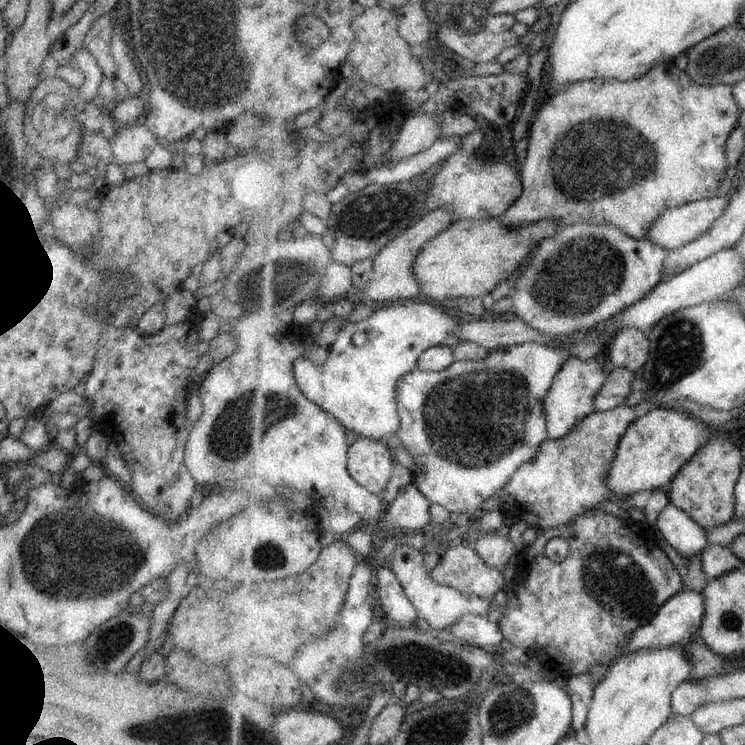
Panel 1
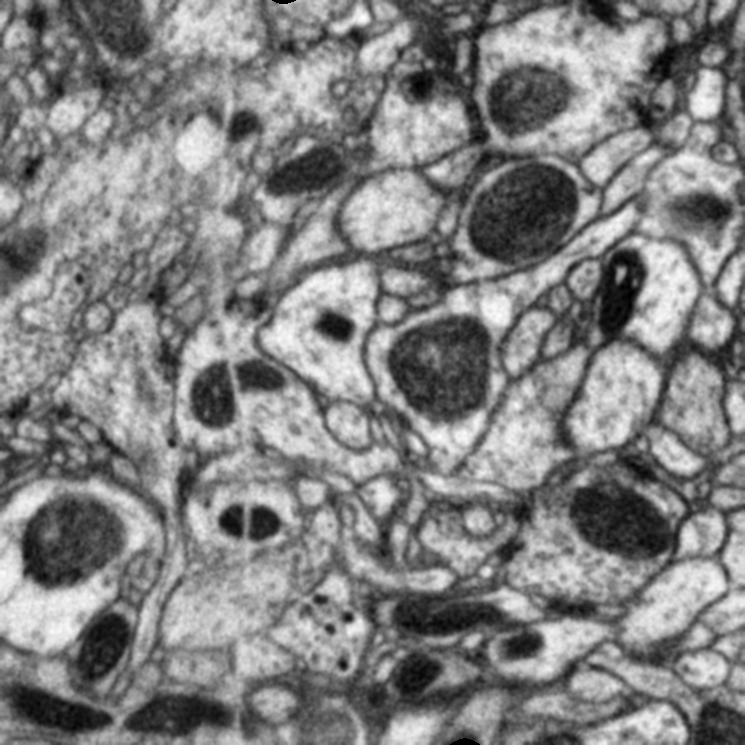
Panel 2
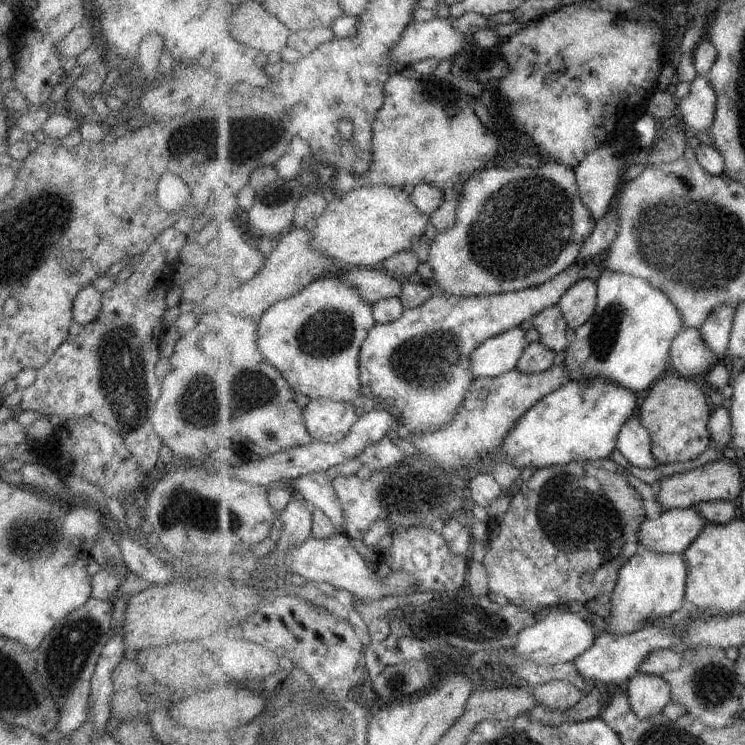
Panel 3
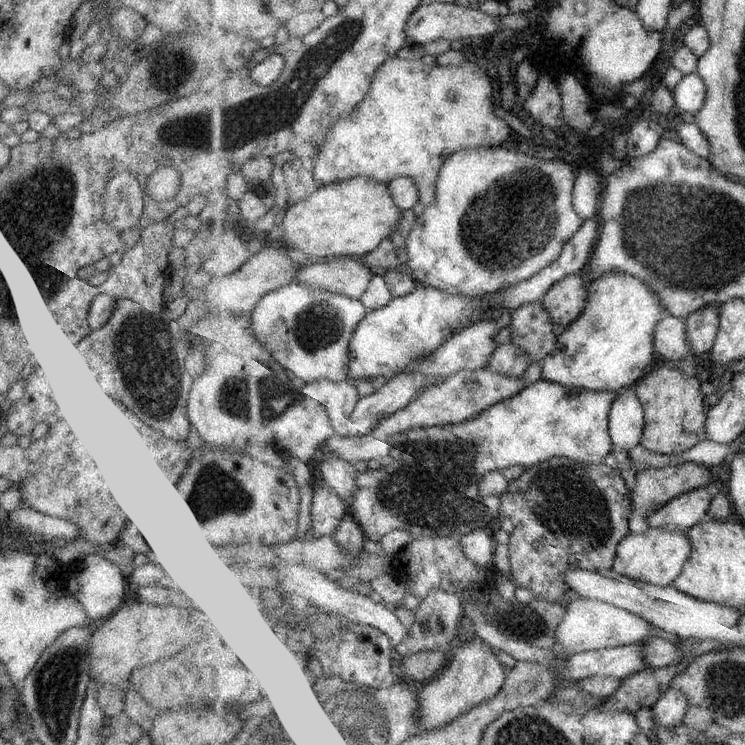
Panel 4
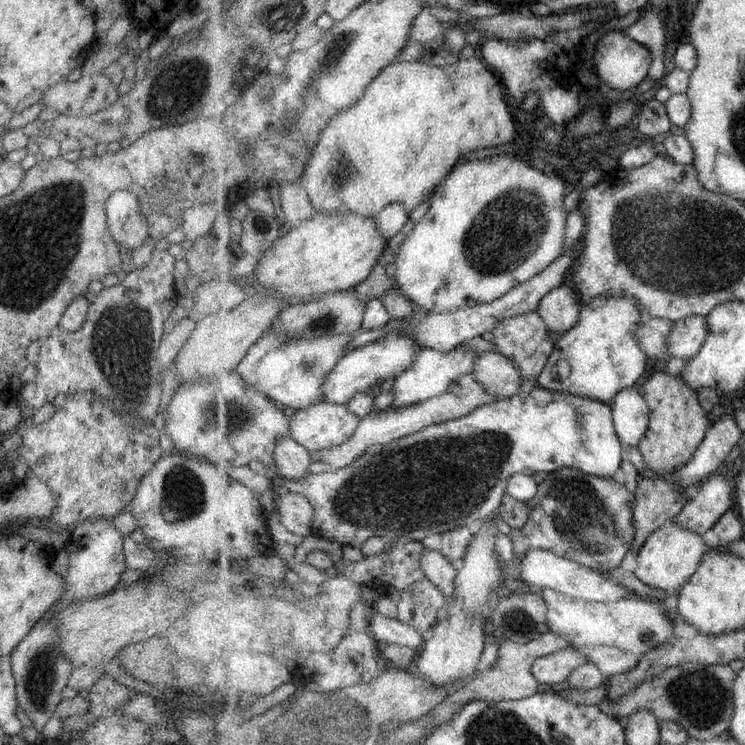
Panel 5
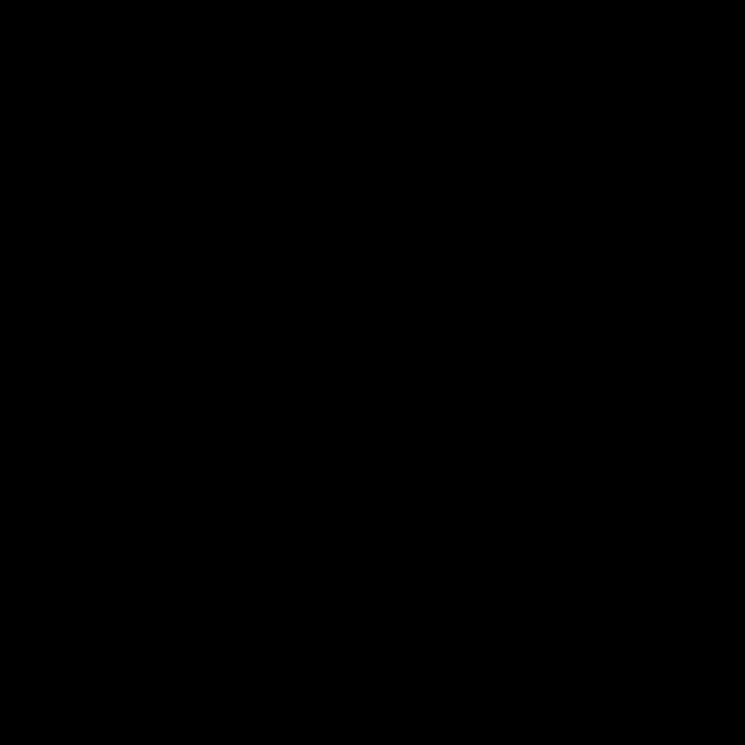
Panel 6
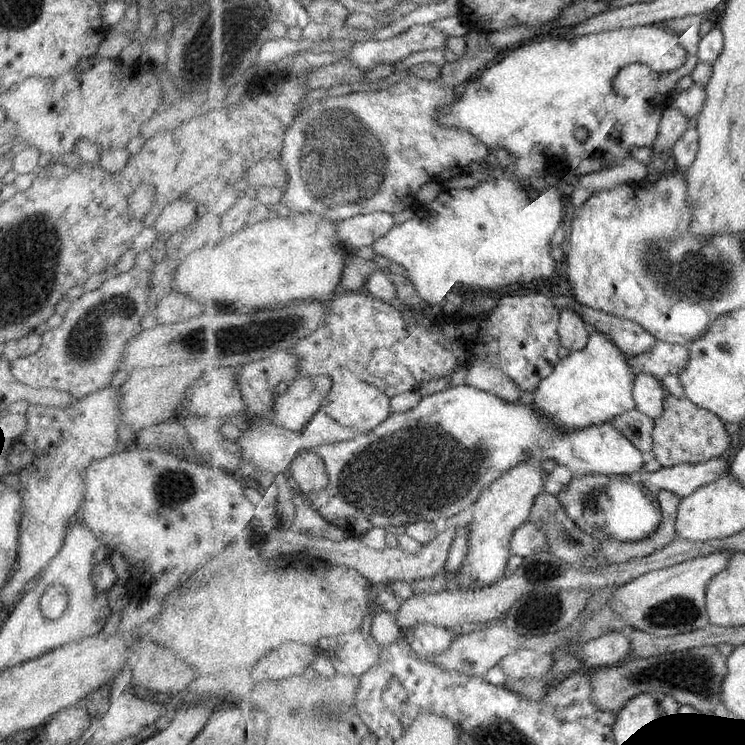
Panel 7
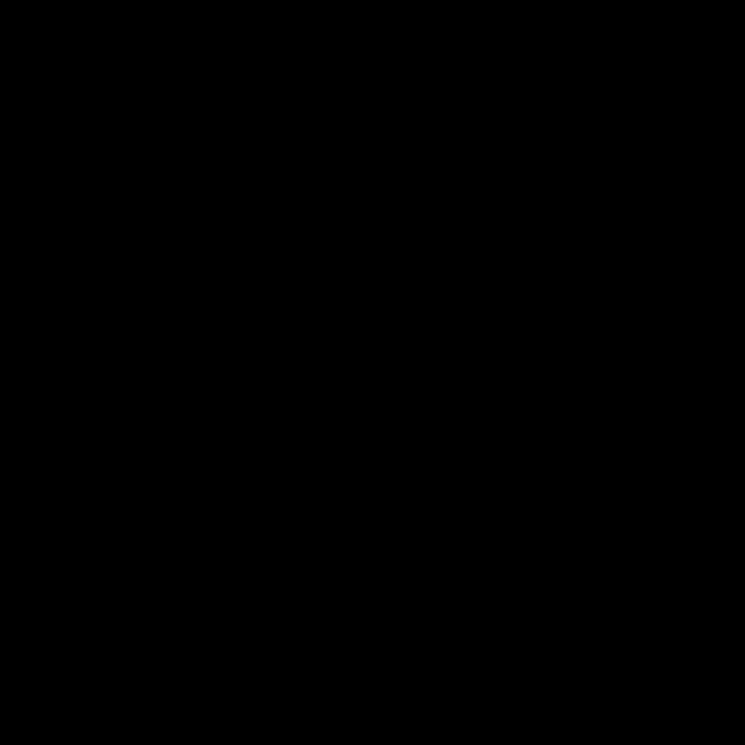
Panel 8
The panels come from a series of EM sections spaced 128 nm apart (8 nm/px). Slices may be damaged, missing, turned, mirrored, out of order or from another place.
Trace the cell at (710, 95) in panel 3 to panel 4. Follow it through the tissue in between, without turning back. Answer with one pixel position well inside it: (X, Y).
(691, 94)

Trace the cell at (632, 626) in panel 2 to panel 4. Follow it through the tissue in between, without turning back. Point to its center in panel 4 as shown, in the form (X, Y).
(656, 558)

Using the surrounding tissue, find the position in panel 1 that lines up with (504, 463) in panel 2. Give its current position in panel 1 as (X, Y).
(516, 503)

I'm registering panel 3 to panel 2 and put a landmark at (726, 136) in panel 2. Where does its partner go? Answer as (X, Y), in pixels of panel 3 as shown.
(727, 147)

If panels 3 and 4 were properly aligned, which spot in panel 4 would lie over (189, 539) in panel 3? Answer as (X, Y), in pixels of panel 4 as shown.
(223, 532)

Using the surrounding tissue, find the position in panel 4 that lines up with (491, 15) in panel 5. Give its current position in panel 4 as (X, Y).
(484, 9)

